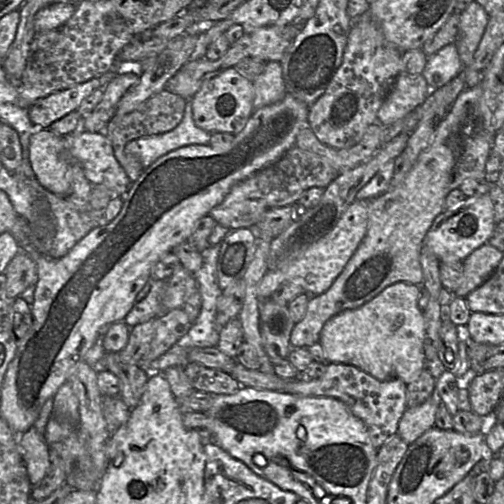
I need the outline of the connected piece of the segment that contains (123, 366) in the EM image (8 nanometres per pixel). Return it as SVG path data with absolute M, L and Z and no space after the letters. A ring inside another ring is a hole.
M105 352L95 369L110 371L119 378L121 398L131 410L139 404L149 378L140 365L124 362L117 352Z

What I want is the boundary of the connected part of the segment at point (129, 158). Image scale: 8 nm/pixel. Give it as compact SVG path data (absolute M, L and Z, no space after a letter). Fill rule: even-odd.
M164 89L140 104L134 111L124 115L117 114L112 117L105 129L105 135L111 142L117 161L132 182L135 182L140 177L145 168L137 157L126 152L126 144L140 137L162 134L173 130L183 119L185 105L186 99L168 89Z

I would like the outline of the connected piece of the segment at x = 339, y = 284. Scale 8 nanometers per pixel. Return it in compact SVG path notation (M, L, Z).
M480 83L472 88L466 87L440 122L431 143L419 154L403 182L396 188L389 188L381 195L369 200L367 227L362 241L331 287L320 295L310 296L303 319L296 323L292 330L291 347L308 347L319 342L321 330L330 318L344 310L362 306L389 285L396 282L414 285L423 283L420 263L421 248L425 235L434 219L444 211L446 196L450 191L458 189L467 179L487 182L485 164L491 154L495 134L485 131L479 124L481 95L482 87Z

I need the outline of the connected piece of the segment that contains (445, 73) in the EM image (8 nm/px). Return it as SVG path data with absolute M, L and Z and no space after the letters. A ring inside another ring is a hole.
M451 43L428 57L422 75L426 79L429 88L436 90L453 80L462 70L463 64L456 44Z

